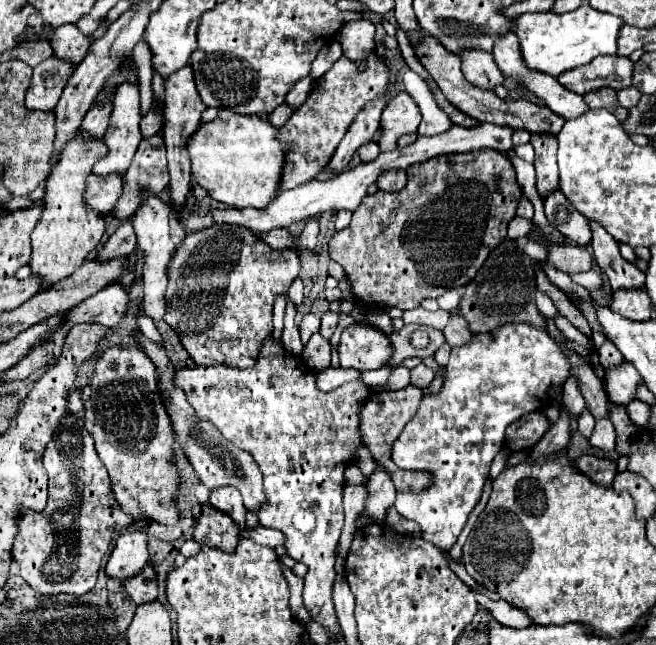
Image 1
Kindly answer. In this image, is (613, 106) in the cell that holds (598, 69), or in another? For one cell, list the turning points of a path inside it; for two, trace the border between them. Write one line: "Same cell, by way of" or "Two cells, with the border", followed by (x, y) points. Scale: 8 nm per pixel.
Two cells, with the border (583, 97), (585, 96), (585, 94), (588, 94), (589, 92), (594, 92), (595, 90), (599, 90), (599, 88), (604, 87), (609, 87), (616, 91)

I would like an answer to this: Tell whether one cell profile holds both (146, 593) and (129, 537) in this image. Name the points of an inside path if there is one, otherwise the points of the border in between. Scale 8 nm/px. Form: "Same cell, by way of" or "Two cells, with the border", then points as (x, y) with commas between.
Two cells, with the border (124, 583), (127, 580), (132, 579), (132, 577), (138, 575), (140, 571), (143, 571), (143, 568), (148, 564), (148, 561), (150, 561)

